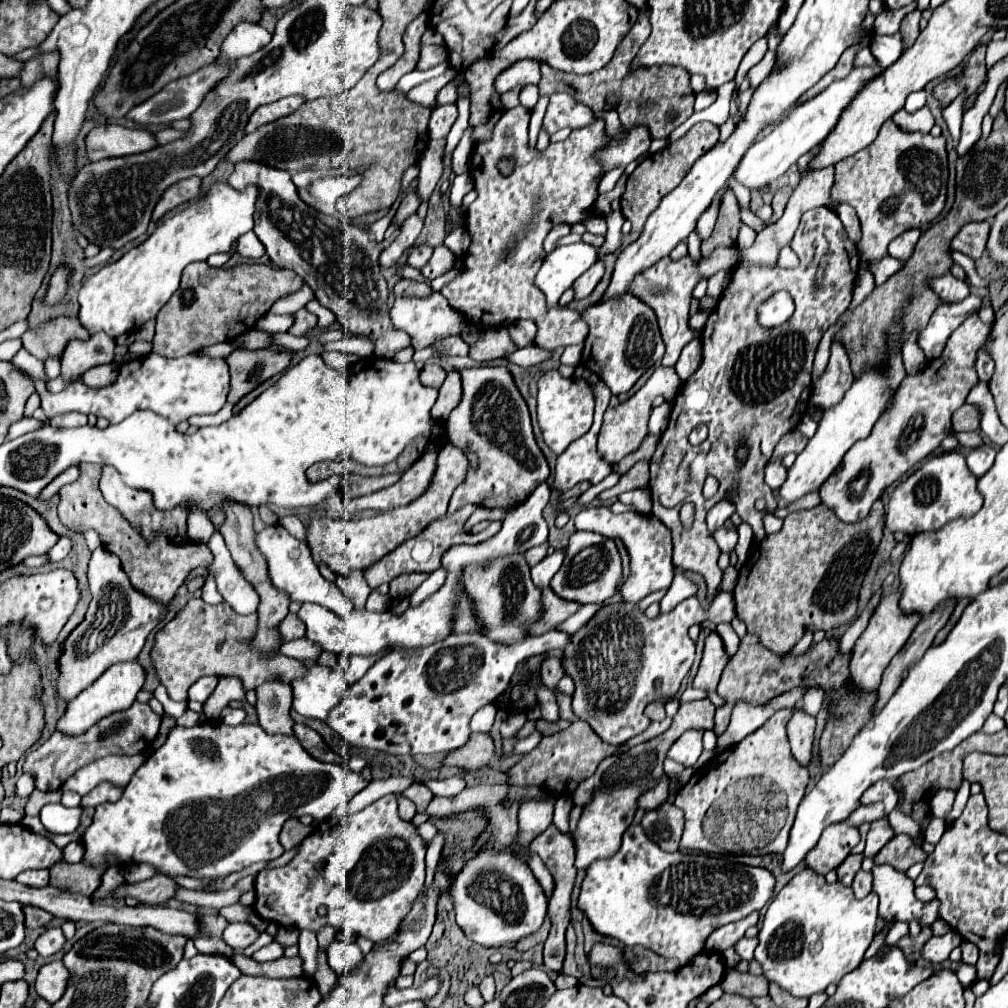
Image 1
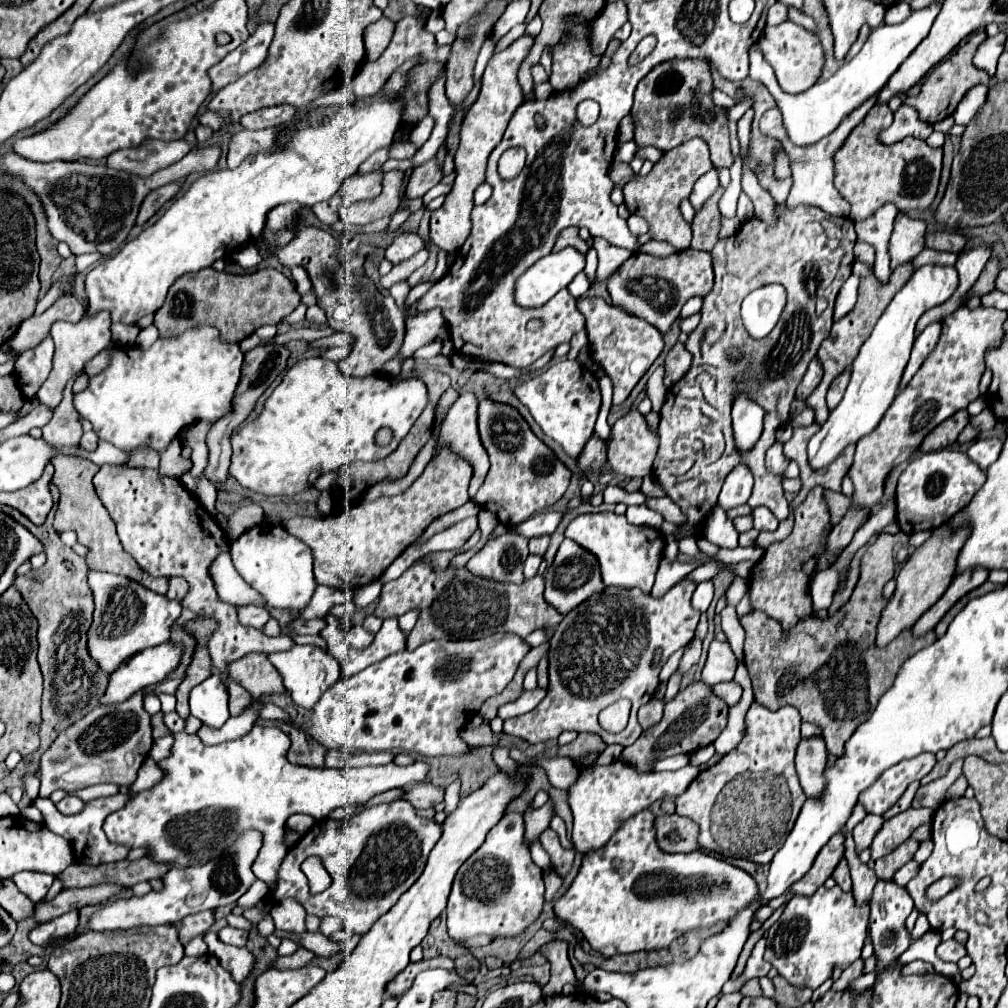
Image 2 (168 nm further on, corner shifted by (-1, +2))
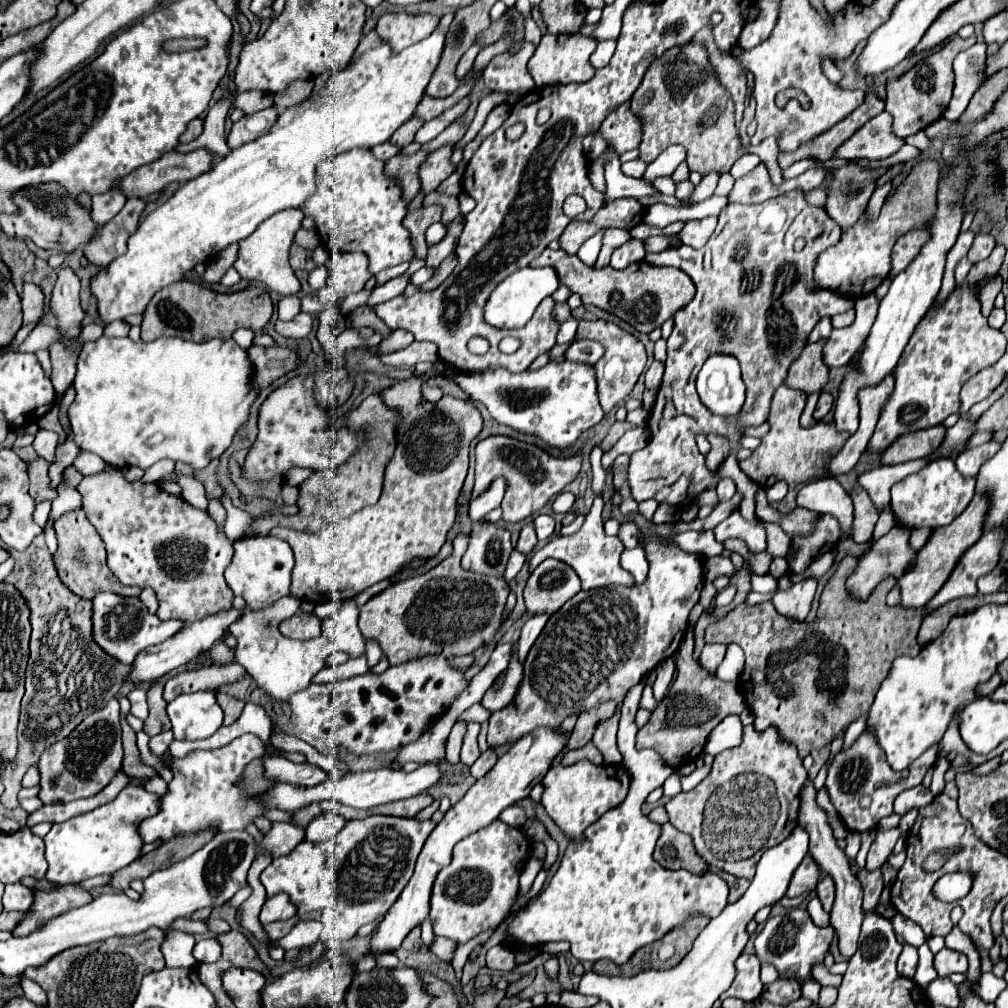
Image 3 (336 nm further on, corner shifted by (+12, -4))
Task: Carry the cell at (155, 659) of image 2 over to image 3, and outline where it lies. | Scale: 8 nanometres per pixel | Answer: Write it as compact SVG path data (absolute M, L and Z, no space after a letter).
M231 607L231 609L227 609L227 611L219 611L219 613L211 615L211 617L203 617L201 621L187 623L187 625L185 625L177 635L173 635L171 639L163 641L161 645L153 645L153 647L141 651L141 653L137 655L137 659L135 659L135 663L133 663L133 669L131 669L131 673L129 673L129 679L131 679L133 683L153 681L153 679L157 679L157 677L161 677L161 675L165 675L165 673L169 673L169 671L181 667L181 665L189 663L189 661L195 659L197 655L209 651L211 645L217 643L217 641L227 633L229 625L235 623L241 615L243 615L243 611Z

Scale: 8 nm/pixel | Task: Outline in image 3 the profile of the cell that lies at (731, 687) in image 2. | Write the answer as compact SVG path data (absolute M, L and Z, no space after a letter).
M729 715L709 734L704 751L710 755L717 755L725 749L737 747L741 739L743 739L743 725L737 715Z

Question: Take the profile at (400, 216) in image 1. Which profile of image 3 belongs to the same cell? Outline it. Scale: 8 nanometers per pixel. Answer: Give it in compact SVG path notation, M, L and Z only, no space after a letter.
M443 145L437 151L433 151L427 157L427 161L421 165L419 177L425 195L429 191L435 191L455 171L455 165L451 163L451 153L453 153L453 145Z

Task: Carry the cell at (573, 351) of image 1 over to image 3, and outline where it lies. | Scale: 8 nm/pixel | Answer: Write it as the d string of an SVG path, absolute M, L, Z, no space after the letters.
M567 319L567 321L563 321L561 323L561 327L559 327L559 335L557 335L557 343L559 345L563 345L563 343L569 343L575 335L577 335L577 325L579 325L579 321L577 319Z

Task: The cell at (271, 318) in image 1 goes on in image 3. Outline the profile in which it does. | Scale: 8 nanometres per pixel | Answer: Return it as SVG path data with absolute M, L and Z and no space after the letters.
M295 295L283 297L283 299L279 301L279 305L277 305L277 311L279 311L279 319L281 319L281 321L293 319L293 317L301 311L301 301L299 301L299 297L295 297Z

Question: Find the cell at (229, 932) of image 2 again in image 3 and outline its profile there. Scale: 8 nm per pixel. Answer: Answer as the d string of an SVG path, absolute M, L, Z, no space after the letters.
M209 937L209 939L203 939L199 943L195 943L193 947L193 957L199 961L199 963L215 963L221 955L221 947L217 943L217 939Z

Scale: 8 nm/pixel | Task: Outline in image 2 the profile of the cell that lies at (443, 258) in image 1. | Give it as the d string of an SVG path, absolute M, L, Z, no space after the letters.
M422 249L422 251L416 253L414 257L402 261L402 263L398 263L398 265L394 265L388 275L381 276L380 285L386 287L386 289L390 289L394 283L406 281L406 279L408 279L416 269L420 269L426 261L428 261L428 249Z

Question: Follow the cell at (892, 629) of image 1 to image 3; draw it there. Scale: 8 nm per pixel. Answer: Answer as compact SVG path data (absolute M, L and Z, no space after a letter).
M977 493L975 499L969 503L969 507L963 511L963 515L959 515L951 525L939 527L933 531L929 543L917 553L917 565L897 581L897 585L901 587L901 605L921 607L921 605L929 603L931 597L937 595L937 591L945 585L951 571L959 563L961 555L971 545L975 545L979 541L979 537L983 535L983 523L987 517L987 507L991 507L991 501L985 495Z

